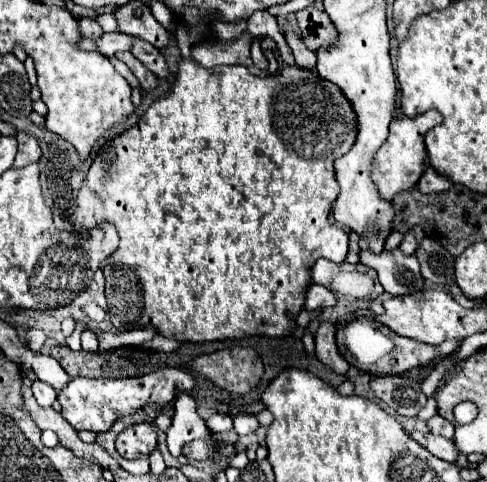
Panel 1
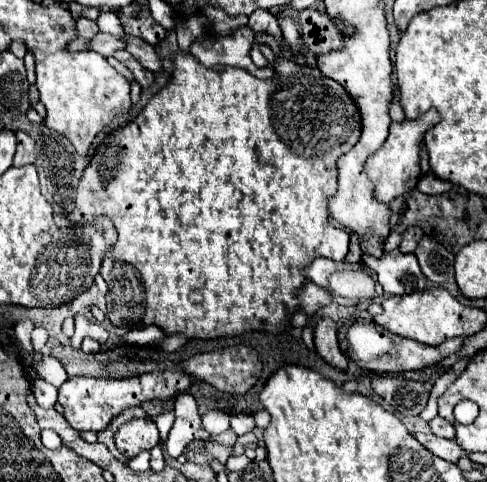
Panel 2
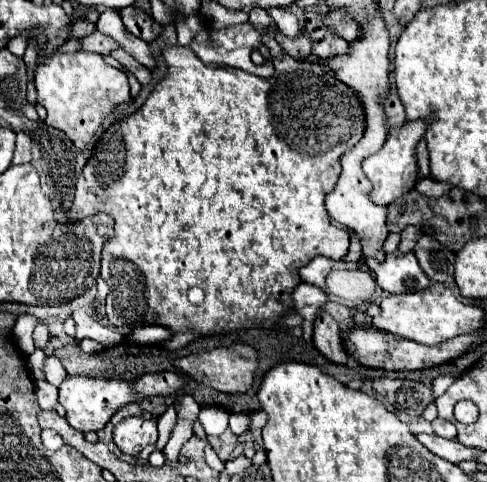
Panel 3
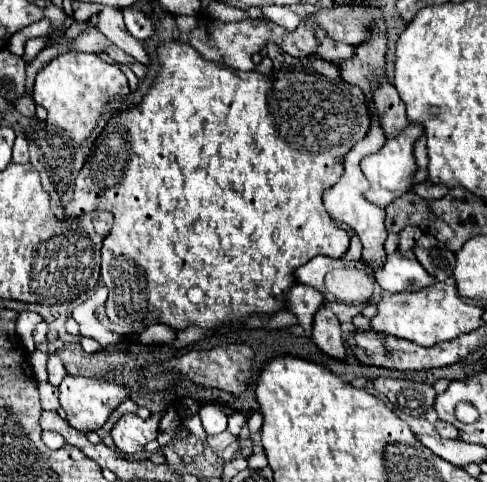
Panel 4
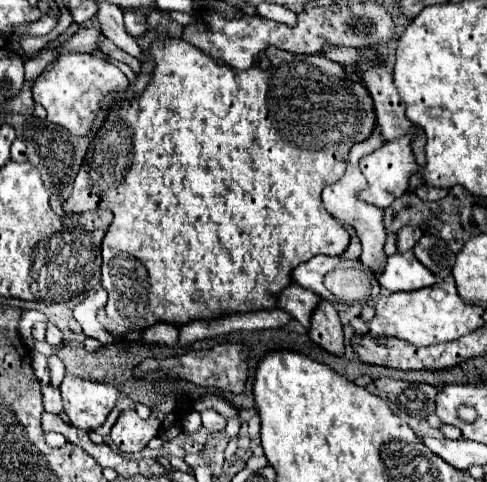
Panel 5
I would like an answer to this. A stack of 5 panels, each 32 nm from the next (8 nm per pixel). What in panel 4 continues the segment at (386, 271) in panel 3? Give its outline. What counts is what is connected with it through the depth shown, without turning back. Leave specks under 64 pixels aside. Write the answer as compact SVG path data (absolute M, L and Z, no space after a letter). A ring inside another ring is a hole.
M394 252L376 272L376 282L388 292L414 292L432 286L436 280L422 268L414 252Z

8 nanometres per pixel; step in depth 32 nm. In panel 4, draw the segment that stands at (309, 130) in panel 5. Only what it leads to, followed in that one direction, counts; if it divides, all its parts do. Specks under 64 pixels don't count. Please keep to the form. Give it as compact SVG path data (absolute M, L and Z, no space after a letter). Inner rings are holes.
M172 40L158 44L158 58L160 58L160 72L142 98L140 104L116 112L106 128L100 132L100 136L94 140L90 154L86 158L84 172L80 176L92 178L92 184L86 186L88 196L82 200L88 200L86 208L98 208L108 210L114 214L114 224L110 234L104 238L102 246L102 282L110 290L106 300L106 316L128 328L138 330L146 328L150 324L168 324L174 330L182 330L190 324L198 324L202 328L220 328L232 320L246 320L252 314L272 314L276 310L284 310L284 292L296 282L294 270L314 258L316 254L324 254L330 258L342 258L348 250L348 232L338 226L336 220L330 218L330 214L320 206L322 192L336 184L344 172L344 156L348 150L360 142L372 126L372 114L368 106L368 98L362 92L362 88L348 84L340 76L340 68L334 62L328 62L320 56L306 56L306 58L294 58L276 44L268 46L268 58L272 60L274 68L270 74L260 74L256 70L252 72L238 72L230 70L226 66L220 66L216 62L204 60L190 44L184 44L180 40ZM190 288L194 294L188 294Z

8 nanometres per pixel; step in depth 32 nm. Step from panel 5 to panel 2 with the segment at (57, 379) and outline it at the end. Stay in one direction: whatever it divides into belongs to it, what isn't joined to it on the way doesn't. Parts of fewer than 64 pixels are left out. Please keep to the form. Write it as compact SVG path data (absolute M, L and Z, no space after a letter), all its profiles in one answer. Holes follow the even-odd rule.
M44 356L42 362L38 364L38 372L40 372L40 376L42 376L46 382L54 384L56 388L60 388L60 384L68 378L64 366L62 366L54 356Z

